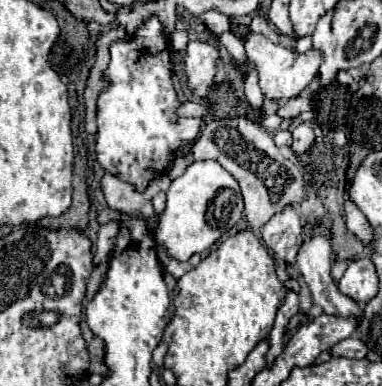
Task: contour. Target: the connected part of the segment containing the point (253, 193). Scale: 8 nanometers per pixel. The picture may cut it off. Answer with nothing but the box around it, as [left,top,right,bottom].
[167,117,305,231]

